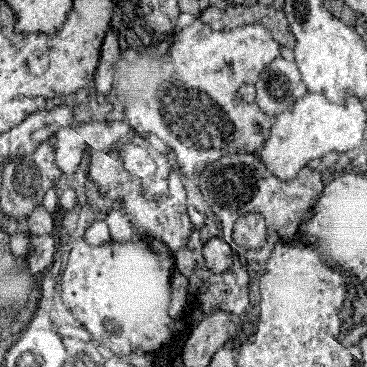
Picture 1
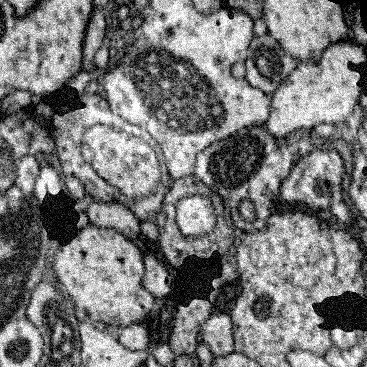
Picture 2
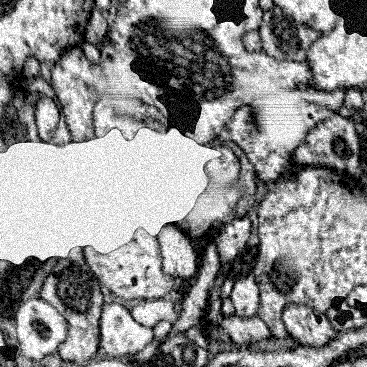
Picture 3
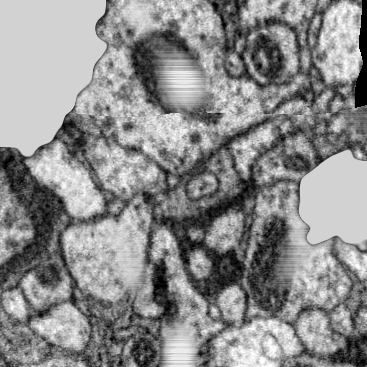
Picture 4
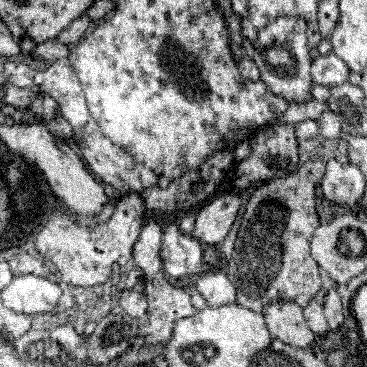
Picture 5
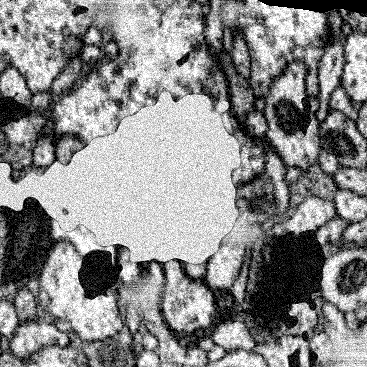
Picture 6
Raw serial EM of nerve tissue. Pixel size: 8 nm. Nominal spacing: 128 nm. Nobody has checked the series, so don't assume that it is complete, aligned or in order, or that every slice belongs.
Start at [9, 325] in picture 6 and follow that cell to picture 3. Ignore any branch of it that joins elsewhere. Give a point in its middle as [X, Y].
[40, 329]

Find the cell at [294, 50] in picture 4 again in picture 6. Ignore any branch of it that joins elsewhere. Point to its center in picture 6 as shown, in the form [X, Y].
[294, 132]

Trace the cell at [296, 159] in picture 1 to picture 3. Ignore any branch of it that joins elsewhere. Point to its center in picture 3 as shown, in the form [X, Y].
[345, 60]

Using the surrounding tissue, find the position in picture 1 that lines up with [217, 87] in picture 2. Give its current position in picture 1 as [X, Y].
[230, 106]

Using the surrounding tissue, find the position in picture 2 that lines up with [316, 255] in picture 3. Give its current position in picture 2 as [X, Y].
[297, 283]

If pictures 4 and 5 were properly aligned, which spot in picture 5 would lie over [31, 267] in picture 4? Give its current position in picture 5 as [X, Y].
[22, 259]

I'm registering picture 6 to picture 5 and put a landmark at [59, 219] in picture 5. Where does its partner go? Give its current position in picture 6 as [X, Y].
[59, 270]

